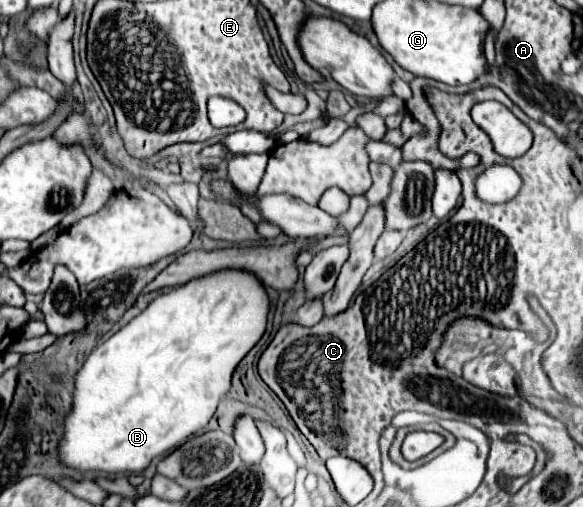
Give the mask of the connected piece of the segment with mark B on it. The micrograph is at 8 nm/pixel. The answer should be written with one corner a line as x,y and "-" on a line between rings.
217,271
215,275
203,275
203,279
193,279
191,283
179,285
171,289
169,293
159,295
155,301
149,303
149,307
139,313
135,319
131,319
123,329
119,329
113,337
109,337
105,343
101,343
83,363
75,377
75,393
73,393
73,409
65,419
65,429
63,429
63,439
59,445
59,459
61,463
81,469
81,471
105,471
105,473
141,473
153,457
165,455
167,451
173,451
181,443
185,443
191,435
195,435
199,429
203,429
209,419
213,417
221,397
229,391
231,387
231,377
239,361
259,343
267,329
267,315
269,315
269,295
259,279
251,275
249,271

